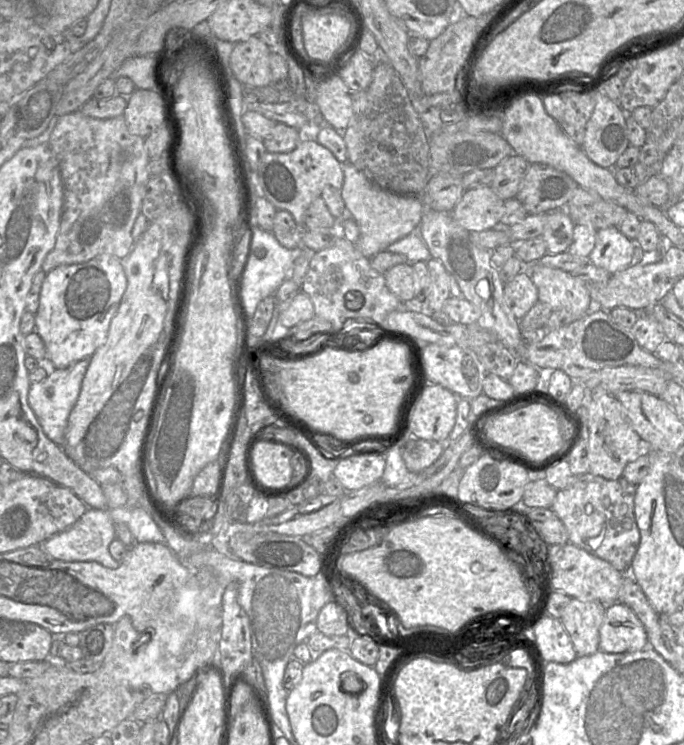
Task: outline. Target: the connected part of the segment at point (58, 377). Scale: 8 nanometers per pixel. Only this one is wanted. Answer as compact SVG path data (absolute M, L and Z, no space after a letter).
M90 358L80 360L65 369L51 369L45 379L29 386L29 406L37 417L44 434L61 448L64 447L68 418L79 397L89 363Z

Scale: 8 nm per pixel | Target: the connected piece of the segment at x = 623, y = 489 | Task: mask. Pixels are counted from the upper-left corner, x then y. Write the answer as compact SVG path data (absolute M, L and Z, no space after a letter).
M586 473L576 476L576 482L557 490L552 511L564 524L568 541L610 563L624 574L630 574L630 566L640 543L640 531L634 515L636 486L623 477L607 480Z

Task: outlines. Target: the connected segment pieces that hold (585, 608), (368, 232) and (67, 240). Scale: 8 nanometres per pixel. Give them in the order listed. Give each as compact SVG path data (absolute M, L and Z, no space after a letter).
M572 598L560 621L568 633L577 656L587 656L599 649L599 628L608 604Z
M350 162L343 163L343 172L341 195L348 215L359 227L360 236L354 245L364 257L370 259L397 240L412 232L418 232L418 225L424 213L420 197L406 197L381 189Z
M75 111L59 117L56 127L51 134L48 145L54 153L60 169L60 175L63 185L62 215L55 246L45 257L41 266L42 271L47 274L51 270L61 265L86 263L101 254L111 255L118 260L125 259L129 255L134 245L134 240L132 238L131 232L138 215L141 213L141 204L144 197L145 186L150 178L147 170L150 158L144 143L145 138L133 135L129 132L123 115L112 119L94 119L85 116L80 111Z

